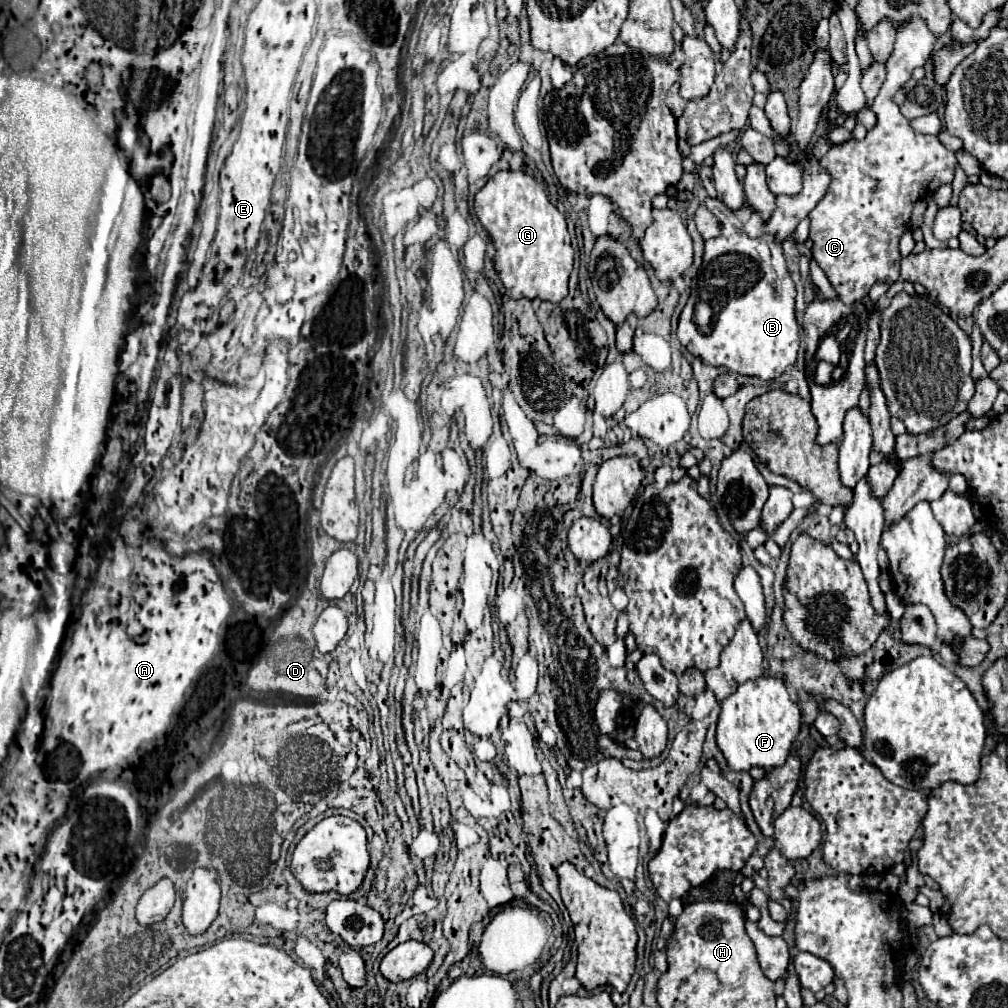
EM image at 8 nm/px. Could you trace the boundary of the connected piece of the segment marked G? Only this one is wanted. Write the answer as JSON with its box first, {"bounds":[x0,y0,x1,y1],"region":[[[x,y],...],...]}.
{"bounds":[474,171,574,303],"region":[[[498,171],[474,197],[474,211],[496,247],[494,267],[512,299],[542,299],[560,303],[568,295],[574,251],[564,215],[548,201],[532,175]]]}

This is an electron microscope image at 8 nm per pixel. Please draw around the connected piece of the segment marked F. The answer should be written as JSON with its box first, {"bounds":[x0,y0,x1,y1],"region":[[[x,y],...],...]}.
{"bounds":[716,677,800,771],"region":[[[758,677],[742,683],[734,695],[722,701],[716,743],[732,771],[748,771],[752,767],[772,769],[786,763],[792,743],[800,733],[800,709],[790,699],[788,689],[776,677]]]}

